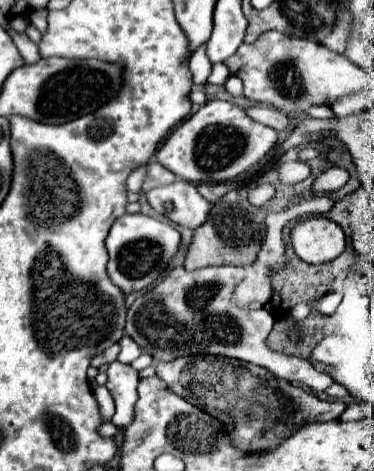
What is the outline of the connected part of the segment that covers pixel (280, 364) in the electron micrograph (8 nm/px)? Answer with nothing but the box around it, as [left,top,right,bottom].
[125,195,333,391]

